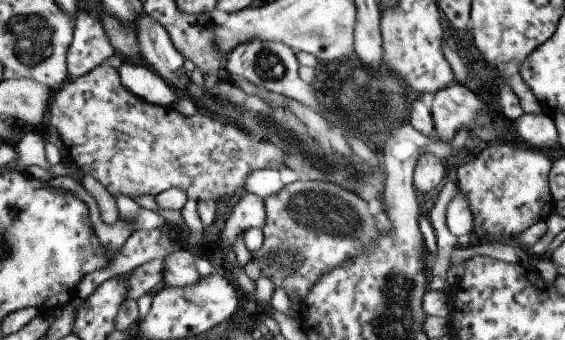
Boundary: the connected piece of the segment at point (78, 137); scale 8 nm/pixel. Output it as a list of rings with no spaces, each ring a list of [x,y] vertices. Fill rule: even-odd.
[[[108,64],[70,79],[65,88],[54,93],[46,125],[50,124],[59,130],[61,142],[83,175],[93,176],[112,197],[123,194],[134,200],[140,195],[156,197],[171,188],[181,188],[187,192],[189,200],[217,202],[222,196],[244,193],[249,174],[256,170],[268,169],[271,165],[287,167],[285,152],[279,146],[257,139],[237,124],[201,110],[183,116],[173,107],[157,106],[137,98],[123,86],[118,69]]]

